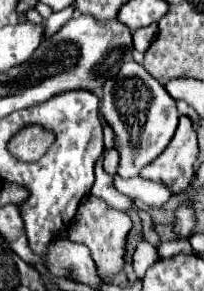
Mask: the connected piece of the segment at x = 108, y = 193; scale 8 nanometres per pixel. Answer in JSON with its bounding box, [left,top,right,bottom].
[91,156,133,211]

